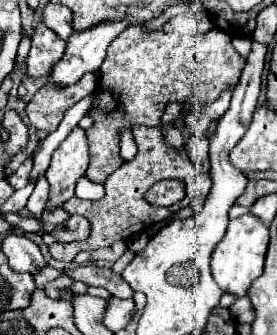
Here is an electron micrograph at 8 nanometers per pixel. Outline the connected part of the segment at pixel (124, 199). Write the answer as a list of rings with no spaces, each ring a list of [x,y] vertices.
[[[134,125],[132,133],[134,133],[134,141],[138,145],[136,159],[124,163],[118,171],[114,171],[106,179],[106,183],[104,183],[106,195],[100,201],[68,199],[64,203],[64,211],[68,211],[70,215],[80,213],[92,223],[92,235],[86,241],[78,241],[78,243],[54,243],[54,245],[50,245],[50,255],[56,261],[72,261],[80,251],[110,247],[114,241],[124,241],[124,239],[128,241],[134,235],[138,235],[140,231],[146,231],[152,223],[158,223],[158,221],[170,217],[181,208],[180,204],[174,204],[174,207],[154,207],[154,205],[146,203],[144,193],[152,187],[152,183],[156,183],[160,179],[182,179],[186,185],[190,185],[194,181],[198,169],[190,161],[186,149],[184,147],[180,147],[180,149],[168,147],[162,139],[160,127]]]

